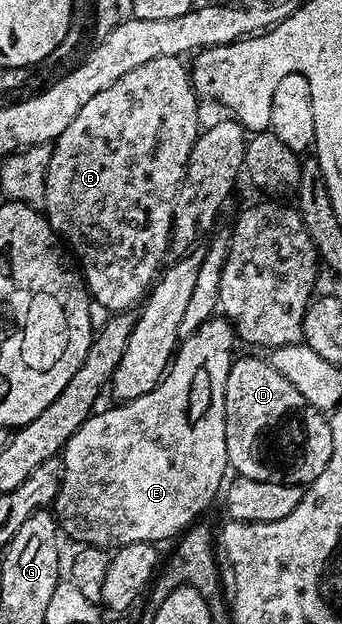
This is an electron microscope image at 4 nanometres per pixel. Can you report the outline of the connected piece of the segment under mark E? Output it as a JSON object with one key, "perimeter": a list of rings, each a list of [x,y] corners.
{"perimeter":[[[212,317],[199,326],[193,342],[199,347],[194,347],[191,341],[184,342],[176,350],[167,374],[149,393],[115,405],[119,407],[92,414],[63,448],[57,515],[66,530],[68,527],[77,538],[84,539],[84,544],[103,545],[106,539],[116,539],[119,545],[158,544],[159,539],[178,536],[184,529],[190,528],[190,523],[214,501],[215,494],[218,491],[220,494],[225,483],[223,471],[228,470],[225,381],[233,362],[231,346],[237,343],[237,332],[226,318]]]}

